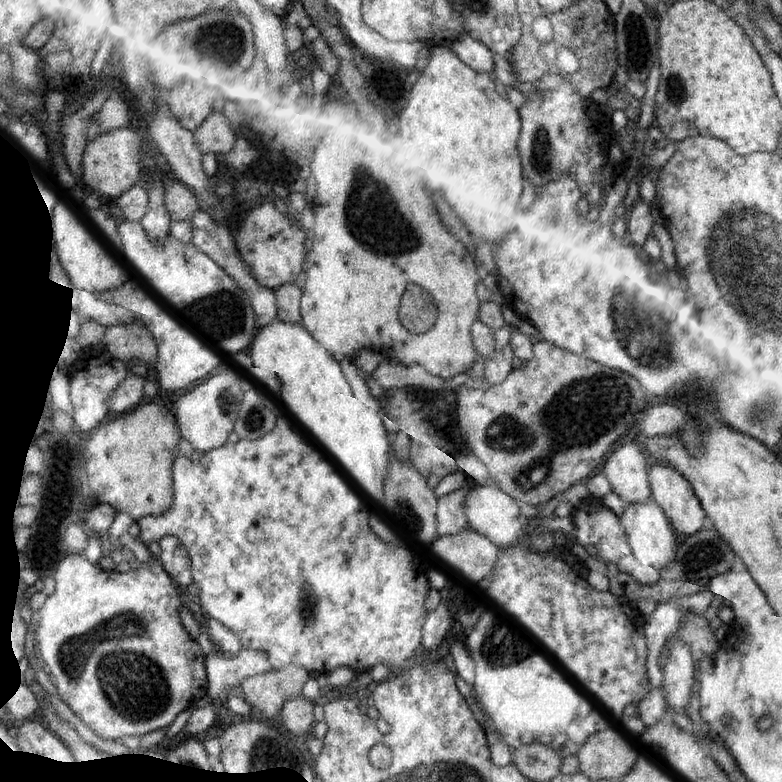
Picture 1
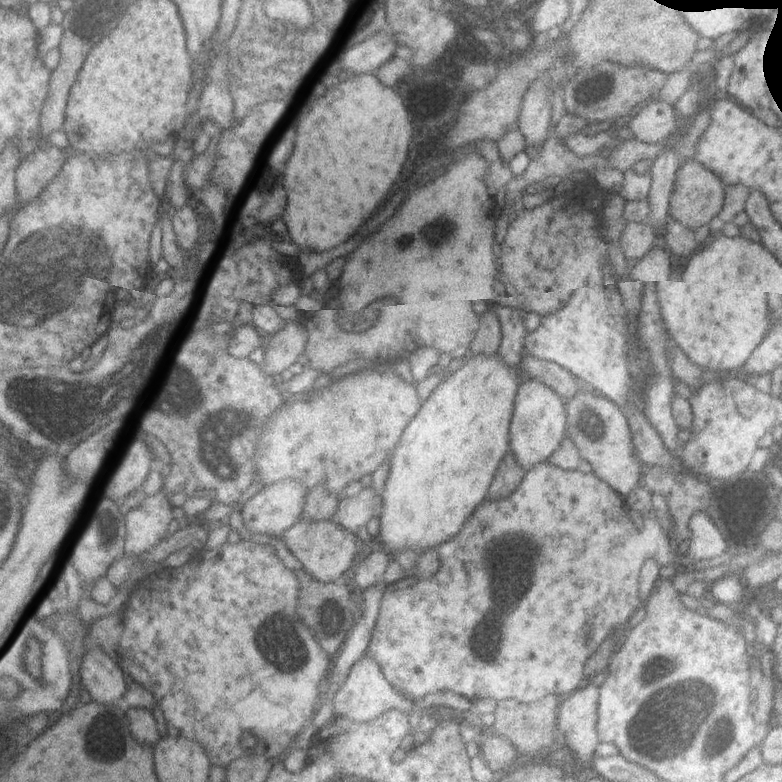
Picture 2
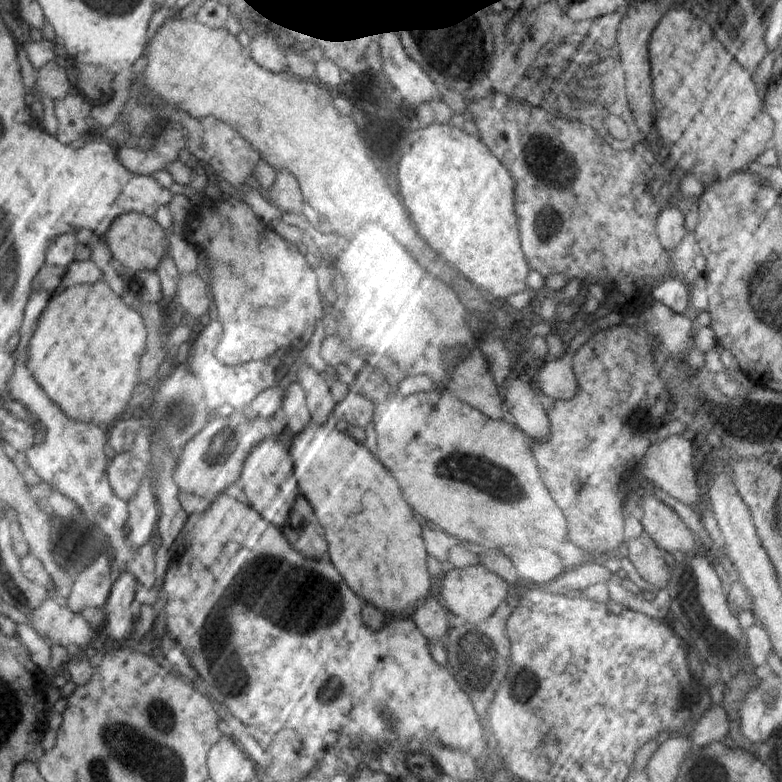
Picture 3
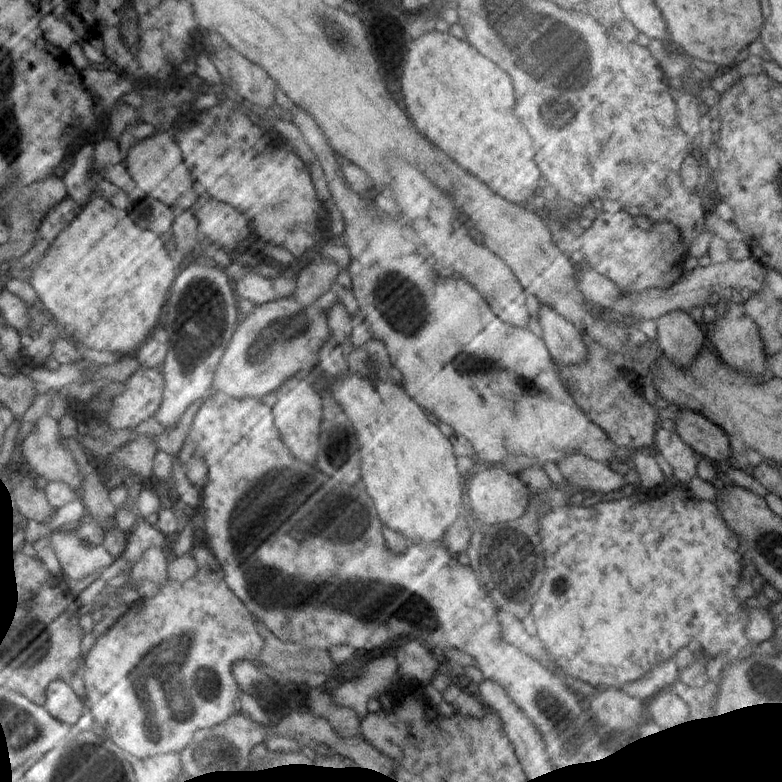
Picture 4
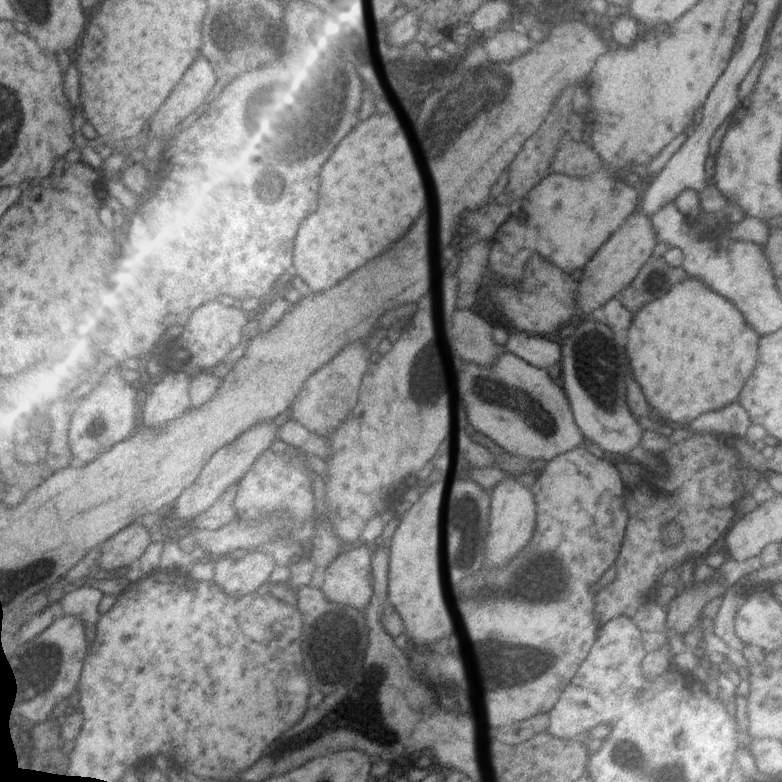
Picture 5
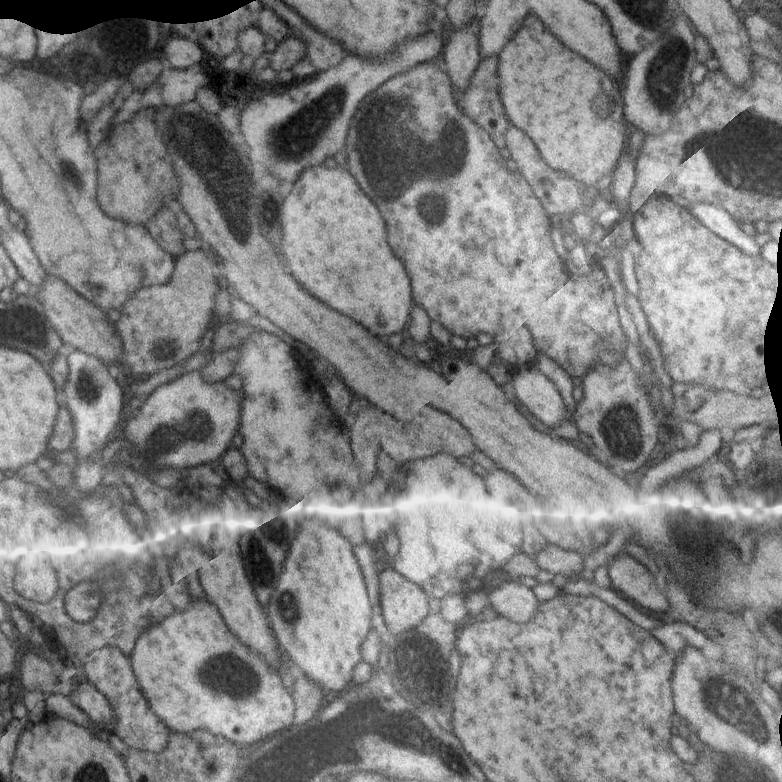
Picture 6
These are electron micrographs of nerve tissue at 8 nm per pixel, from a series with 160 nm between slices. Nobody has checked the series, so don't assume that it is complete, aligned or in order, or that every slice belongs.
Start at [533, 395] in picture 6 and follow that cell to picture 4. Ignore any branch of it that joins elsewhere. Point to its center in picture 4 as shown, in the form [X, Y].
[681, 339]

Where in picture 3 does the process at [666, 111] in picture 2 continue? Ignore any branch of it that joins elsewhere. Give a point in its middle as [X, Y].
[166, 150]

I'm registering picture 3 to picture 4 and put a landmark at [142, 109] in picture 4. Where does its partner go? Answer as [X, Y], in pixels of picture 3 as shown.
[137, 194]

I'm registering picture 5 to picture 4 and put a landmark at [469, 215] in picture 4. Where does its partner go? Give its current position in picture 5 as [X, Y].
[371, 291]

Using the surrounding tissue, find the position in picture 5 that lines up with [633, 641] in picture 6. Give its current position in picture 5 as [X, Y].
[108, 628]

